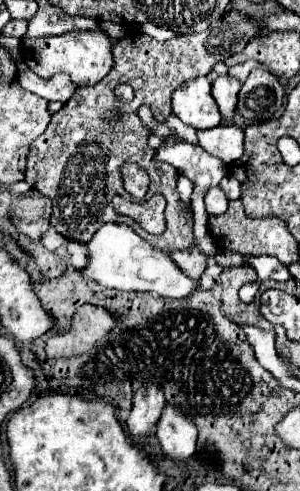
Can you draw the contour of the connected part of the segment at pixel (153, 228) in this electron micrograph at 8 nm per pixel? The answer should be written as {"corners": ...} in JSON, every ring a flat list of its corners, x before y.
{"corners":[[156,194,144,204,134,204,126,202,122,196,114,196,112,200,114,210,122,216,130,216,134,222,138,222,148,234,162,234,166,230,166,220,164,220,164,208,166,200]]}

